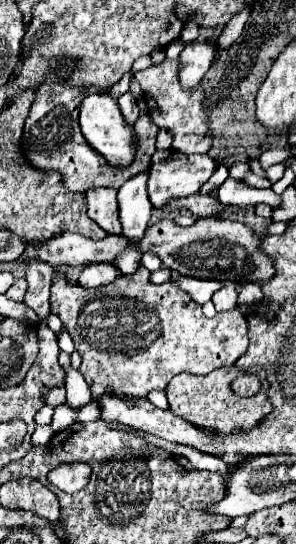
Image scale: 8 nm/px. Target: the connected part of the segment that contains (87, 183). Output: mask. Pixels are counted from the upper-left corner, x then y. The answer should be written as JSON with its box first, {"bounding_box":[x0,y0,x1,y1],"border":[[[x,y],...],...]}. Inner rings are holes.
{"bounding_box":[22,57,160,191],"border":[[[64,57],[64,59],[52,59],[50,61],[48,77],[40,85],[40,89],[36,91],[36,101],[34,101],[34,105],[30,109],[30,115],[26,119],[26,125],[24,125],[22,151],[36,169],[60,171],[64,175],[64,185],[72,191],[88,191],[88,189],[94,189],[94,187],[120,189],[122,183],[126,183],[130,177],[134,177],[142,171],[148,171],[152,155],[156,151],[154,143],[156,143],[156,135],[158,135],[160,129],[152,123],[152,119],[148,115],[140,115],[140,119],[134,125],[134,131],[138,135],[136,159],[130,167],[112,171],[112,167],[108,167],[108,163],[104,163],[104,157],[98,151],[94,151],[92,147],[88,147],[88,141],[80,133],[78,109],[82,105],[86,89],[84,87],[74,87],[74,85],[68,83],[68,77],[72,75],[74,67],[76,67],[74,59]]]}

